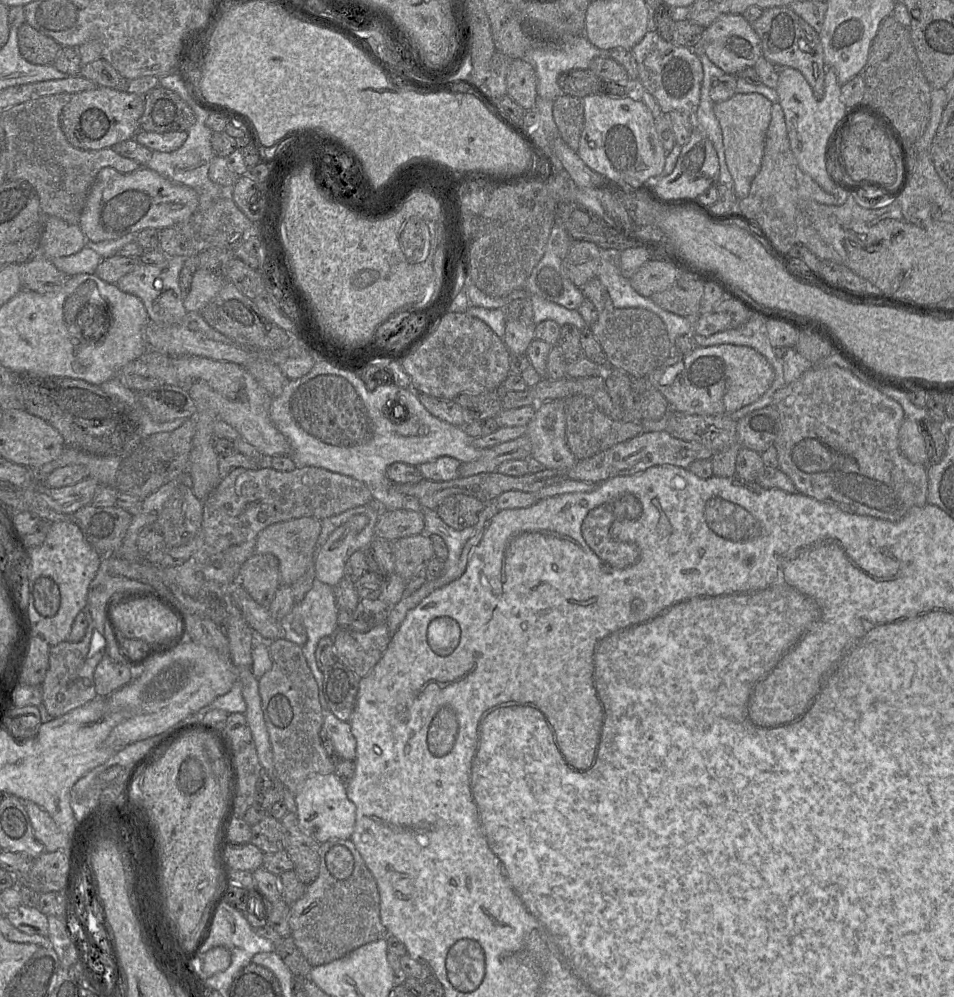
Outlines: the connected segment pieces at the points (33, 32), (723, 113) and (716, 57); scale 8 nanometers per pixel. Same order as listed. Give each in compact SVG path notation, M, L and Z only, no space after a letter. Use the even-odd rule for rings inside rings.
M26 22L17 29L18 47L22 57L36 65L53 65L62 46Z
M735 93L728 100L713 104L713 112L722 131L726 164L738 200L748 196L751 183L761 168L772 104L758 93Z
M721 14L708 27L704 28L700 46L709 60L724 73L736 75L747 67L753 67L763 56L760 39L741 14Z

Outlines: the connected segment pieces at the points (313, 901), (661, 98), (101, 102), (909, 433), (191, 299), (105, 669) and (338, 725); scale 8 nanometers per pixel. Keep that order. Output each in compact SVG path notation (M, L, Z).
M330 839L320 843L317 878L307 885L304 895L289 909L291 936L308 963L314 967L341 958L354 949L388 936L380 919L377 882L351 839Z
M649 30L632 49L638 66L638 81L633 86L648 91L663 113L677 110L693 116L700 102L703 67L693 49L676 46Z
M97 87L72 94L62 109L60 127L68 142L83 150L111 148L119 142L135 138L140 131L139 120L144 112L144 96L108 87Z
M905 418L898 433L901 453L912 463L930 465L924 437L918 422Z
M198 268L193 275L189 291L184 296L187 312L199 312L219 293L225 284L223 274Z
M105 655L94 672L95 690L99 697L108 697L116 690L127 685L133 678L133 670L119 664Z
M329 709L323 714L323 728L330 737L340 759L355 760L356 739L348 721L338 719Z

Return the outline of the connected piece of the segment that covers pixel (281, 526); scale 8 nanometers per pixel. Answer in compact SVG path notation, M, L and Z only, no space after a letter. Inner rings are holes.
M302 517L278 522L263 529L257 537L255 553L272 554L279 562L281 584L292 585L314 565L321 520Z

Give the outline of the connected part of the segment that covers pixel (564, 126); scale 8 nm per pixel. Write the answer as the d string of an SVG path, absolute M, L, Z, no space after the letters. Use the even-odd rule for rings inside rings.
M562 95L553 102L553 118L561 138L574 151L578 150L584 125L582 98Z

